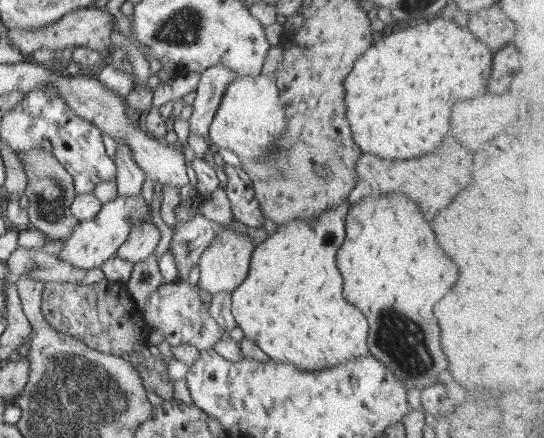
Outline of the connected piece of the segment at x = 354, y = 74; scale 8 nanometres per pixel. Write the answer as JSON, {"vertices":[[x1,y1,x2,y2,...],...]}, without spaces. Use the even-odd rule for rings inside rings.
{"vertices":[[440,16,429,18,426,23,420,23,415,27,399,28,394,27,389,34,382,34,374,41,364,55,358,58,353,65,352,71,346,76,344,80,345,89,345,104,346,104,346,119,349,123,350,129,352,129,352,135,354,135,354,141,358,143,358,147,361,151,368,151,368,153,376,153,376,155,382,155,382,157,388,157,388,159,412,159,412,157,418,157,428,151,434,151,442,137,448,133,450,129,450,109,456,101,460,99,468,99,468,97,476,97,476,95,482,95,486,91,486,81,492,73,492,53,490,49,480,43,478,39,469,31,469,29,463,25,458,26,456,23,444,21]]}

